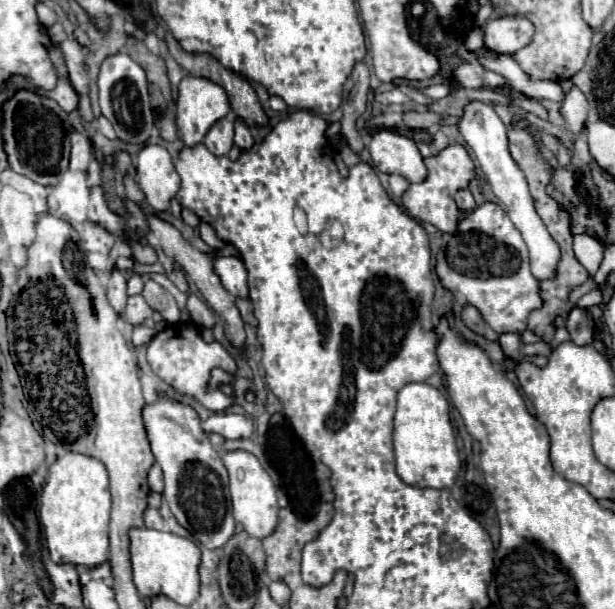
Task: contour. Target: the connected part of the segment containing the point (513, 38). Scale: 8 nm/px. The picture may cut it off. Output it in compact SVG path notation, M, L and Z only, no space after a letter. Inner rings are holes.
M497 17L487 23L485 45L497 53L511 55L531 41L533 25L521 17Z

